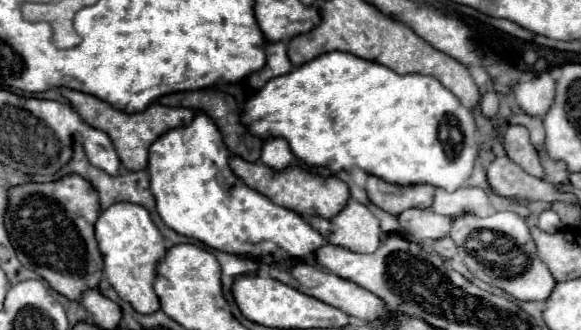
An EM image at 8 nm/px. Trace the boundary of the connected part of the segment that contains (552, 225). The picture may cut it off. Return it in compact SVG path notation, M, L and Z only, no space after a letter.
M544 211L544 213L540 213L540 215L536 217L536 223L538 223L538 227L540 227L542 231L546 231L546 233L556 233L556 231L562 229L562 221L560 221L560 217L558 217L554 211Z

